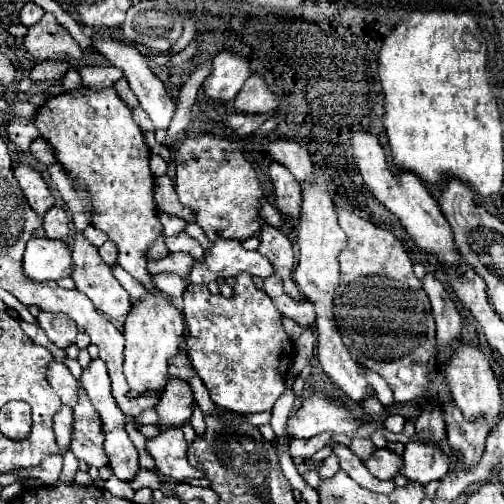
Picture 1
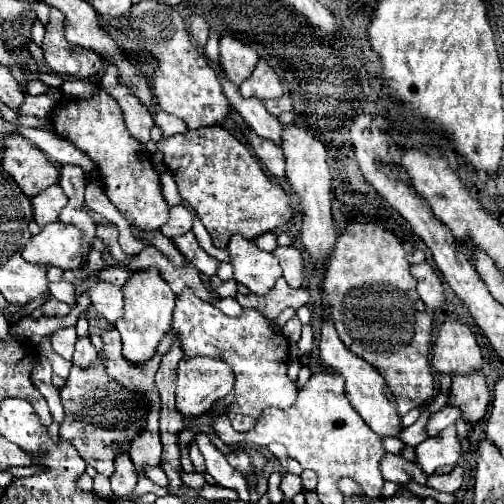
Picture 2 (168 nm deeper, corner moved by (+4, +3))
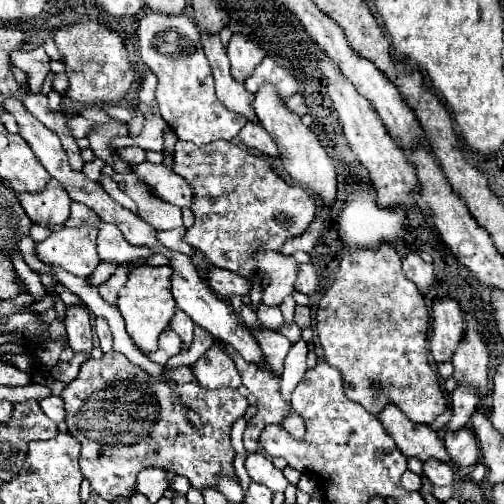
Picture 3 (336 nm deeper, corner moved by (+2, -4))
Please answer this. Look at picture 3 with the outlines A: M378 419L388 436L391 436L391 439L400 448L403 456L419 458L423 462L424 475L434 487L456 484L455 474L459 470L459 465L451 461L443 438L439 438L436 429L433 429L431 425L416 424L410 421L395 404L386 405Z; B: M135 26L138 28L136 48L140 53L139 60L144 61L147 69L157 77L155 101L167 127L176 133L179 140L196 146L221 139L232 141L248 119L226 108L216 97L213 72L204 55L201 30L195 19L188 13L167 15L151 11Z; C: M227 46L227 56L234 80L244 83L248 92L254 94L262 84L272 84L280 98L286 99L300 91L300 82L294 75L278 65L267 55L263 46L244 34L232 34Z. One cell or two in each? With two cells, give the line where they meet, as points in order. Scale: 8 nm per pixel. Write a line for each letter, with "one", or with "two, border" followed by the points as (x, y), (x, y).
A: two, border (423, 462), (427, 459), (435, 458), (445, 463), (454, 474)
B: one
C: two, border (267, 56), (253, 69), (242, 82)

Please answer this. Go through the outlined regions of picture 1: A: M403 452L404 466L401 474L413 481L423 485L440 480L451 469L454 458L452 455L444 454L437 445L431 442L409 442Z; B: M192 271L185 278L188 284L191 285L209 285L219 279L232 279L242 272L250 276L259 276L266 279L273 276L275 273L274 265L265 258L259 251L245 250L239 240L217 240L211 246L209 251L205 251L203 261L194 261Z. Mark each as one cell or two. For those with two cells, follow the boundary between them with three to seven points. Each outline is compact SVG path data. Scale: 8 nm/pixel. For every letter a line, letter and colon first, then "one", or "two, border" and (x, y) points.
A: one
B: one

